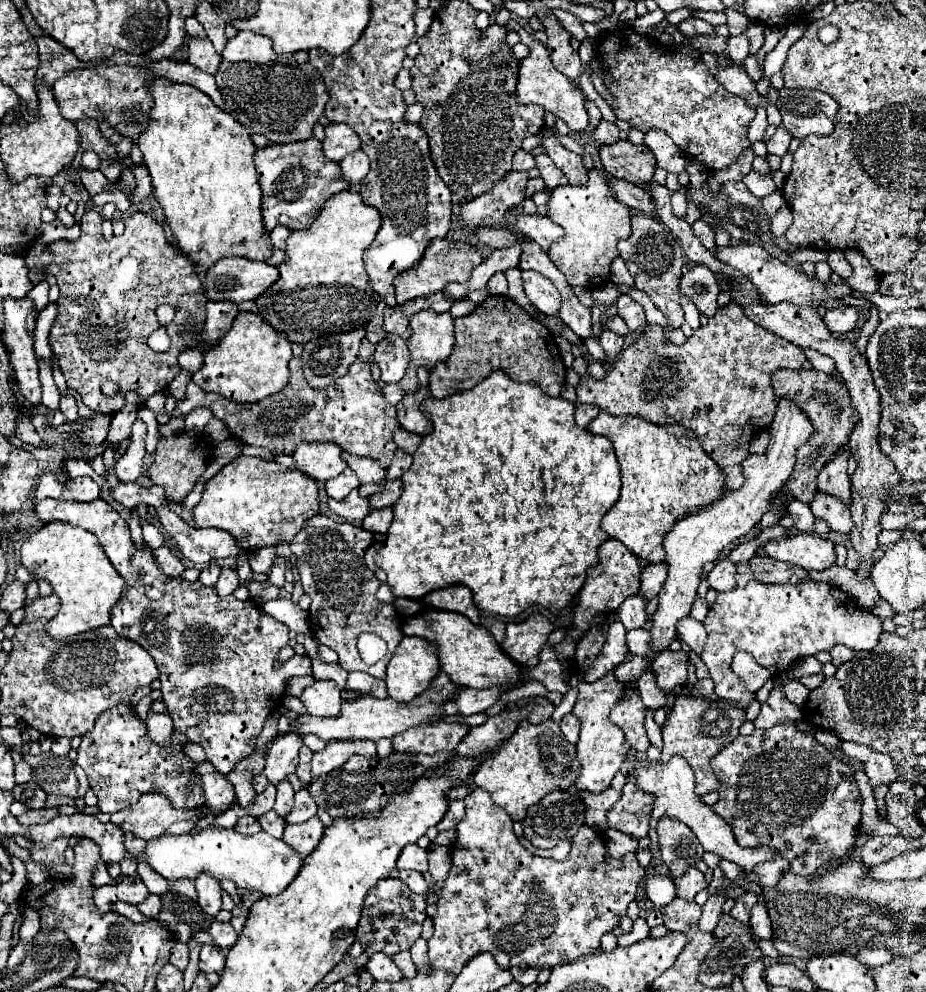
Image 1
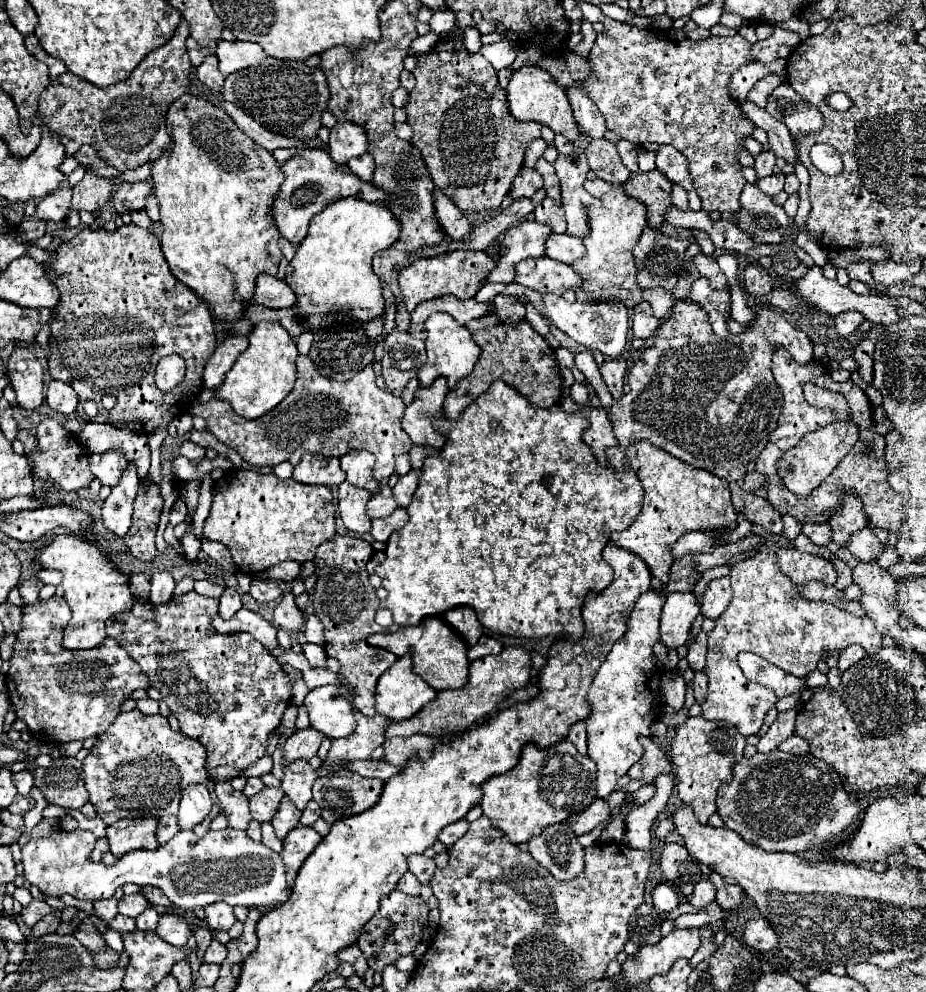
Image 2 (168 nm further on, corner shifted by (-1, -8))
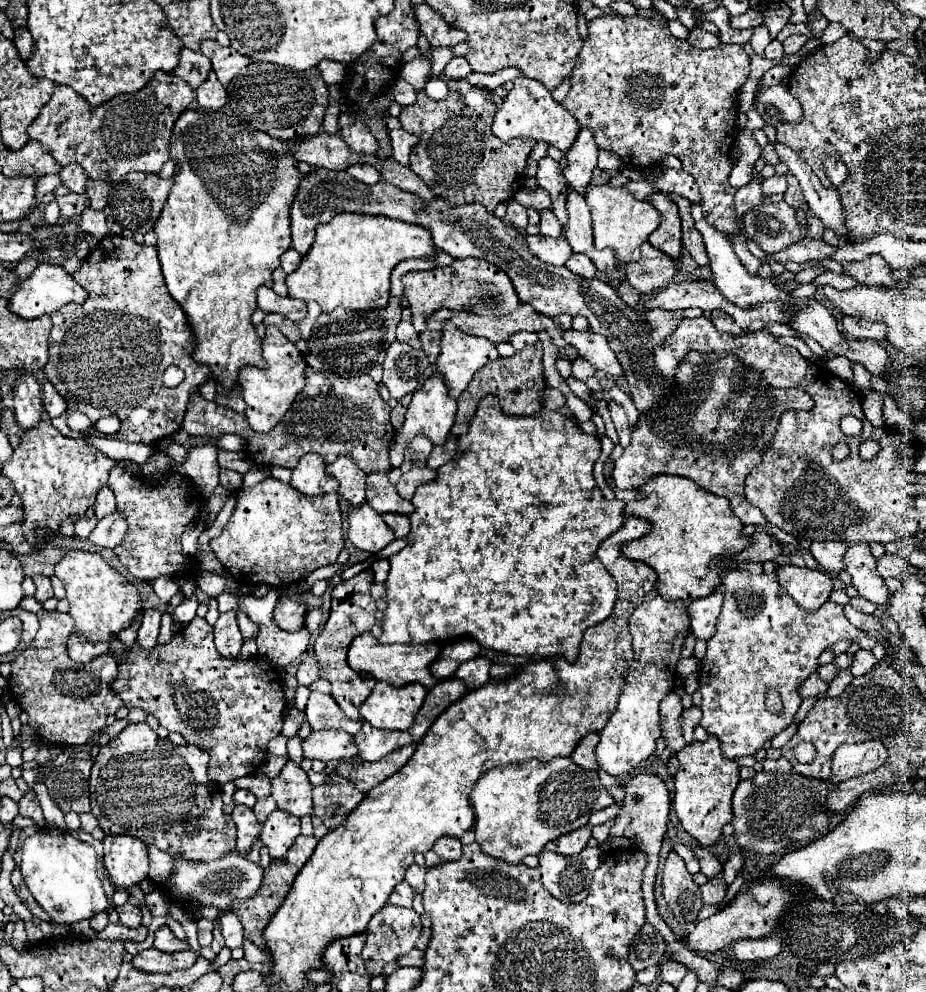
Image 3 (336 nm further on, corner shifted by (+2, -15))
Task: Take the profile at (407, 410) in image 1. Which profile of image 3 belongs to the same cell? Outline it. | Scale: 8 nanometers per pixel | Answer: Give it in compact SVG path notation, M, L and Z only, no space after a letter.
M431 376L421 390L417 390L413 394L413 400L407 408L407 414L405 414L405 422L403 426L397 430L395 438L393 438L393 444L391 444L391 460L393 460L393 466L399 468L401 462L403 462L403 452L407 450L409 442L415 438L415 436L427 436L435 446L441 446L445 444L447 440L447 434L453 426L453 418L455 418L455 412L457 412L457 402L447 394L447 388L441 380L441 376Z

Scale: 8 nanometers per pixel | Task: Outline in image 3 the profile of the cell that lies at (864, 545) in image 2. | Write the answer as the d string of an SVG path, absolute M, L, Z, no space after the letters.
M883 554L881 558L877 558L877 572L881 578L899 576L901 572L905 572L905 564L907 562L897 554Z

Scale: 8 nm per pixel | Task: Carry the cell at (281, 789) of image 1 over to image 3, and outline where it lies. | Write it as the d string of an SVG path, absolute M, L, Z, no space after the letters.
M275 810L263 824L261 842L269 848L271 858L281 858L299 834L301 834L299 818L289 812Z

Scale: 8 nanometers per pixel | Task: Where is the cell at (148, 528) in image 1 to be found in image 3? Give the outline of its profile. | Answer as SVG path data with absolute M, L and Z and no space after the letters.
M115 510L113 514L107 514L103 520L99 520L95 530L89 534L89 540L103 548L115 548L121 544L125 534L127 534L127 520L119 510Z

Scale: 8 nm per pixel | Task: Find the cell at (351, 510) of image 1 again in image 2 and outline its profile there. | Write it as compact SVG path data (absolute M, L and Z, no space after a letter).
M387 484L380 485L379 491L372 495L372 499L368 501L368 507L366 507L366 511L368 511L368 515L372 519L388 517L396 509L398 509L398 505L396 505L396 501L392 497L392 489Z

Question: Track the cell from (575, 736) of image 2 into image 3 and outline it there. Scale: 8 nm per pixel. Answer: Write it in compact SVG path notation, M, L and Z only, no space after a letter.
M589 732L587 736L583 736L579 740L579 744L575 746L575 750L571 752L571 760L587 770L595 770L597 768L597 760L593 756L595 752L595 746L597 746L597 740L599 740L599 734L597 732Z

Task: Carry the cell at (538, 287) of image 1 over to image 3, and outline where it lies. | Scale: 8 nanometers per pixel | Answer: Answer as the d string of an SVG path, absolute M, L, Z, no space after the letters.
M561 330L563 340L569 342L569 346L573 346L581 358L585 358L587 362L591 362L597 370L609 372L613 376L623 376L623 368L615 356L615 352L609 348L605 336L595 334L591 330Z

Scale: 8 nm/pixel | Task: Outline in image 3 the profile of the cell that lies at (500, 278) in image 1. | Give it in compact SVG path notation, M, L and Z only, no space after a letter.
M515 332L509 342L511 342L515 348L525 348L525 346L529 346L529 344L535 344L537 340L539 340L537 332Z

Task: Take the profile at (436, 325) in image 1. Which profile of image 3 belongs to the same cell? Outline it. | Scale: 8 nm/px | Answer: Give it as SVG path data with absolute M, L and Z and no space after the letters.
M445 322L443 330L441 330L441 354L437 356L435 372L443 376L443 382L449 388L449 396L459 398L461 392L471 382L473 374L479 368L483 368L485 364L493 362L495 358L499 358L499 354L497 354L497 348L495 348L495 344L491 340L477 338L477 336L469 336L469 334L461 332L459 328L455 328L451 322Z

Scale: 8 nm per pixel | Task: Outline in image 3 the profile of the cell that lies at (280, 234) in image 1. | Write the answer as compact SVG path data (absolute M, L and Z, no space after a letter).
M289 248L289 250L285 250L283 252L283 256L281 256L281 268L289 274L289 272L293 272L297 266L299 266L299 262L301 262L301 254L299 252L295 252L293 248Z

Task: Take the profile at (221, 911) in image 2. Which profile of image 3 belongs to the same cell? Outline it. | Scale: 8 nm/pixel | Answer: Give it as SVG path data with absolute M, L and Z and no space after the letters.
M233 912L219 916L219 928L221 928L221 934L225 938L227 948L237 948L243 944L243 926Z

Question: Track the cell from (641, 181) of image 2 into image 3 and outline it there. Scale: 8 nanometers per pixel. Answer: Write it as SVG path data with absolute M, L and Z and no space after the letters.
M653 192L647 200L661 214L661 224L649 236L649 242L655 248L665 250L673 260L677 260L679 252L681 252L681 220L679 220L677 204L667 194L663 194L663 192Z

